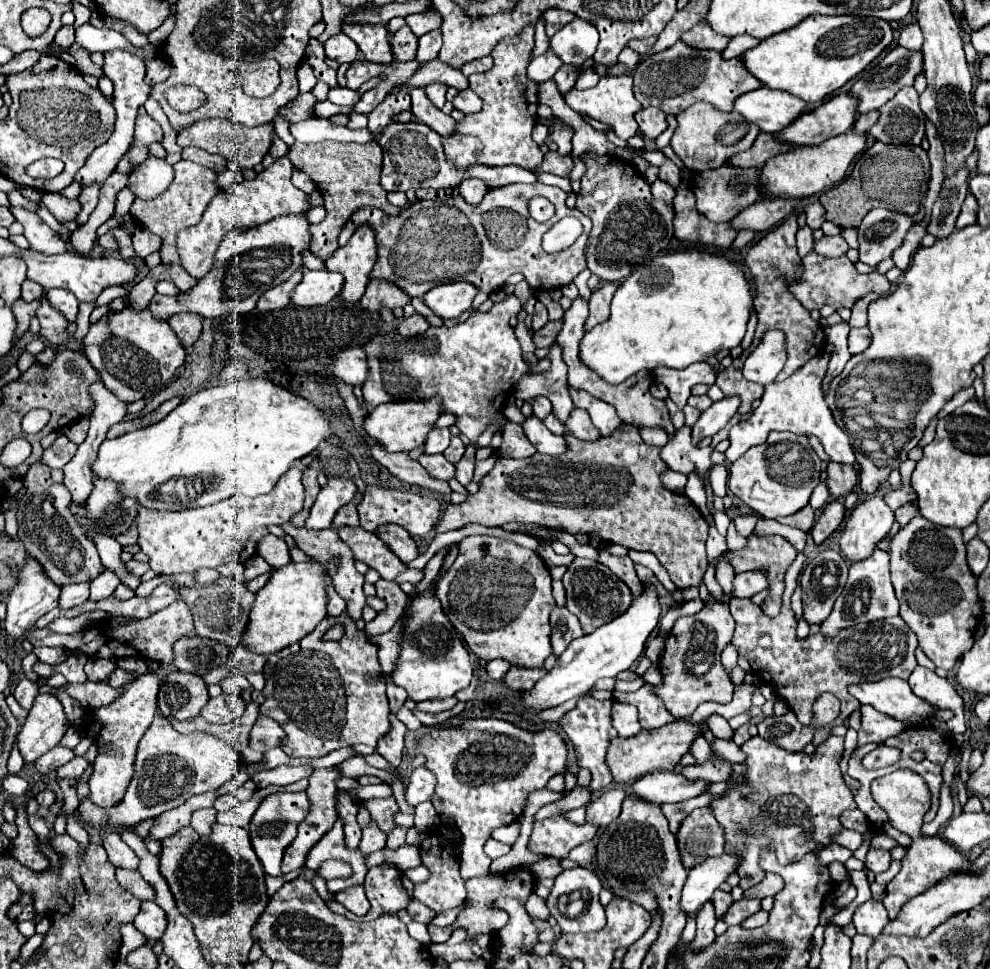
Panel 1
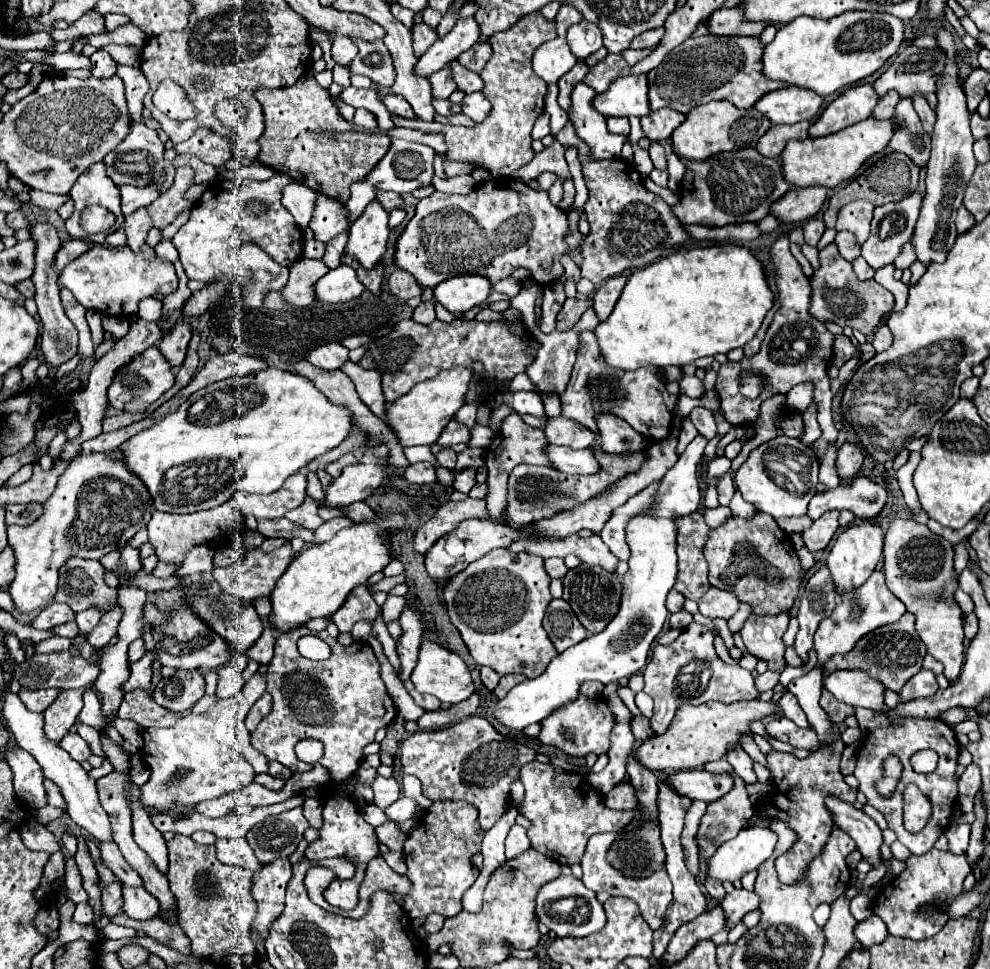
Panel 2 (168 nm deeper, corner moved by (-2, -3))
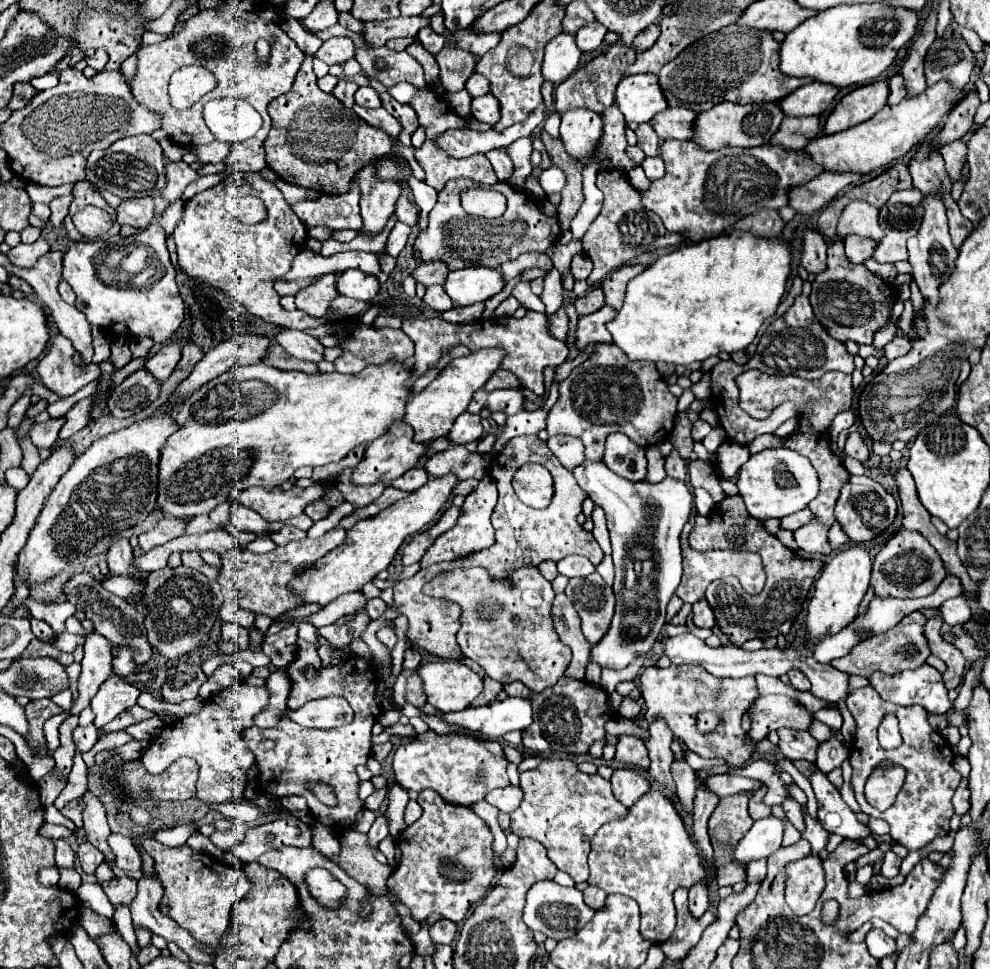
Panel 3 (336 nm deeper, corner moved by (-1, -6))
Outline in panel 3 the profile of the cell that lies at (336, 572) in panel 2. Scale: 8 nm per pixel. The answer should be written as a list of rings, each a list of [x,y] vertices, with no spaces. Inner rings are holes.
[[[451,473],[445,477],[429,479],[421,489],[417,489],[409,497],[393,503],[391,507],[383,509],[381,513],[377,513],[369,519],[355,523],[347,531],[347,539],[343,545],[333,549],[331,555],[325,555],[325,559],[317,561],[315,567],[311,567],[309,571],[301,571],[301,575],[297,575],[297,579],[293,579],[293,591],[297,591],[305,599],[305,603],[321,603],[321,605],[331,603],[339,595],[359,591],[379,571],[389,567],[389,563],[393,561],[393,557],[395,557],[399,545],[405,541],[405,537],[423,531],[435,519],[435,515],[447,503],[447,499],[457,483],[459,483],[457,477]]]

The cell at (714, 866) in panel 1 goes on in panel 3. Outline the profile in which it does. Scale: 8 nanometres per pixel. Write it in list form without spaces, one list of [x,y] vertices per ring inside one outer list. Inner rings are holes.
[[[775,815],[755,821],[753,827],[747,831],[747,835],[737,843],[735,861],[751,863],[753,859],[763,859],[773,855],[773,851],[781,847],[783,829],[785,829],[783,819]]]

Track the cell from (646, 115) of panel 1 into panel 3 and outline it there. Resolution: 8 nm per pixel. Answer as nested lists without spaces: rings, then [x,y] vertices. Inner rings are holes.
[[[669,107],[657,113],[655,119],[649,123],[657,131],[659,139],[689,141],[693,139],[693,133],[695,133],[695,119],[697,119],[697,113],[687,107]]]

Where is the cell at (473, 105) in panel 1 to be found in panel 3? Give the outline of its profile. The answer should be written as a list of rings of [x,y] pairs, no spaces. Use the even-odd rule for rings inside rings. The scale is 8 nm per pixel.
[[[491,93],[483,95],[483,97],[475,97],[471,103],[471,111],[477,121],[487,123],[487,125],[495,125],[501,119],[499,101]]]

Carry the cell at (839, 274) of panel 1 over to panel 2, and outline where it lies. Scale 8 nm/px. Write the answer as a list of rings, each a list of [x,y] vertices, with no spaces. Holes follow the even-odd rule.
[[[828,244],[826,248],[820,250],[820,268],[814,272],[810,278],[812,284],[812,298],[810,298],[810,314],[818,320],[834,320],[840,326],[850,326],[858,328],[862,334],[870,336],[878,322],[892,310],[894,306],[894,296],[888,292],[884,286],[880,286],[876,280],[866,280],[860,282],[852,270],[852,264],[846,262],[840,254],[836,244]],[[836,292],[836,312],[832,310],[832,304],[828,302],[826,294]]]

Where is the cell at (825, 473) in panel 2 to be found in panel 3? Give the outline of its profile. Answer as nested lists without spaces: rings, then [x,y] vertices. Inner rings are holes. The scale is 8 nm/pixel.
[[[841,411],[841,413],[837,413],[835,415],[835,419],[833,419],[833,423],[831,423],[831,427],[829,427],[829,435],[831,435],[831,449],[835,451],[835,455],[839,455],[841,459],[843,459],[843,455],[839,453],[839,449],[837,449],[837,445],[835,445],[835,439],[837,439],[837,433],[839,431],[843,431],[843,429],[849,429],[853,423],[855,423],[855,413],[853,411]]]

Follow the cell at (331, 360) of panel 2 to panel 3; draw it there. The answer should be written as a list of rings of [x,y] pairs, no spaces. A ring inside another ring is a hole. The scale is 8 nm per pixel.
[[[281,329],[277,335],[275,335],[275,341],[293,357],[297,359],[305,359],[305,361],[321,361],[323,359],[323,347],[321,343],[303,333],[303,331],[295,331],[295,329]]]

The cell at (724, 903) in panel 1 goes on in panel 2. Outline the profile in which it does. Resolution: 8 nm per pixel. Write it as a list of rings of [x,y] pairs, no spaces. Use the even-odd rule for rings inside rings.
[[[706,880],[706,890],[708,890],[708,894],[716,900],[716,902],[722,902],[724,900],[724,896],[726,896],[726,890],[724,890],[724,886],[722,884],[718,884],[716,880]]]

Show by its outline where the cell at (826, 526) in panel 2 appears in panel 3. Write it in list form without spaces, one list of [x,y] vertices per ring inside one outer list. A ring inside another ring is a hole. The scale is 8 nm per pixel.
[[[753,369],[753,371],[747,371],[747,373],[737,377],[737,387],[741,391],[741,395],[739,395],[741,409],[747,411],[755,419],[769,417],[771,411],[777,405],[785,403],[785,401],[797,403],[797,407],[799,407],[797,409],[799,411],[799,429],[793,431],[783,441],[781,447],[787,447],[787,449],[793,449],[793,451],[805,455],[811,461],[811,465],[815,467],[821,487],[819,487],[819,495],[807,505],[811,509],[811,513],[813,513],[813,519],[807,525],[799,527],[793,535],[795,535],[795,543],[797,543],[797,547],[801,551],[829,555],[831,553],[831,545],[827,541],[827,531],[835,523],[833,509],[835,509],[835,503],[837,503],[841,487],[849,481],[849,473],[843,467],[841,459],[831,451],[831,439],[829,439],[829,429],[827,427],[831,425],[833,417],[839,411],[851,409],[851,405],[853,405],[851,375],[845,375],[845,373],[839,373],[839,371],[829,371],[821,379],[807,381],[807,379],[793,377],[793,375],[789,375],[789,377],[767,375],[767,373],[761,373],[761,371]]]

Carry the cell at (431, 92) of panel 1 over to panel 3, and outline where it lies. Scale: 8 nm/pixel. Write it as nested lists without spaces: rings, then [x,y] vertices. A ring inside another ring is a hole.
[[[445,45],[435,59],[441,67],[441,83],[449,93],[465,89],[465,83],[475,73],[475,65],[479,61],[473,53],[449,45]]]

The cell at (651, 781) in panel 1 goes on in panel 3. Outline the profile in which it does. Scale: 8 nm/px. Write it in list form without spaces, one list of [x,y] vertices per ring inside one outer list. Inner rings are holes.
[[[713,775],[703,781],[709,791],[713,791],[719,797],[735,795],[735,793],[751,793],[763,787],[761,781],[749,779],[749,777],[739,777],[739,775]]]

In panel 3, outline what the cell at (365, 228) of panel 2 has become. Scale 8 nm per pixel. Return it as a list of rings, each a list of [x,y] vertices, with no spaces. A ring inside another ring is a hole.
[[[377,161],[367,163],[353,177],[361,191],[361,217],[363,229],[359,235],[375,235],[379,233],[389,215],[395,211],[395,203],[401,195],[401,185],[395,179],[379,179],[377,177]]]

